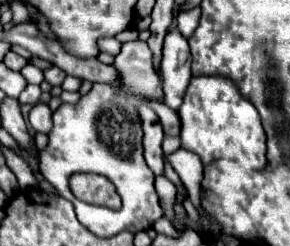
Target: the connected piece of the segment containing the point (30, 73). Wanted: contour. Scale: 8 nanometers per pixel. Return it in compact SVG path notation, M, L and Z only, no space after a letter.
M26 64L20 72L24 74L24 78L26 78L30 84L40 84L40 82L44 80L42 70L40 70L40 68L36 68L36 66L32 66L32 64Z

